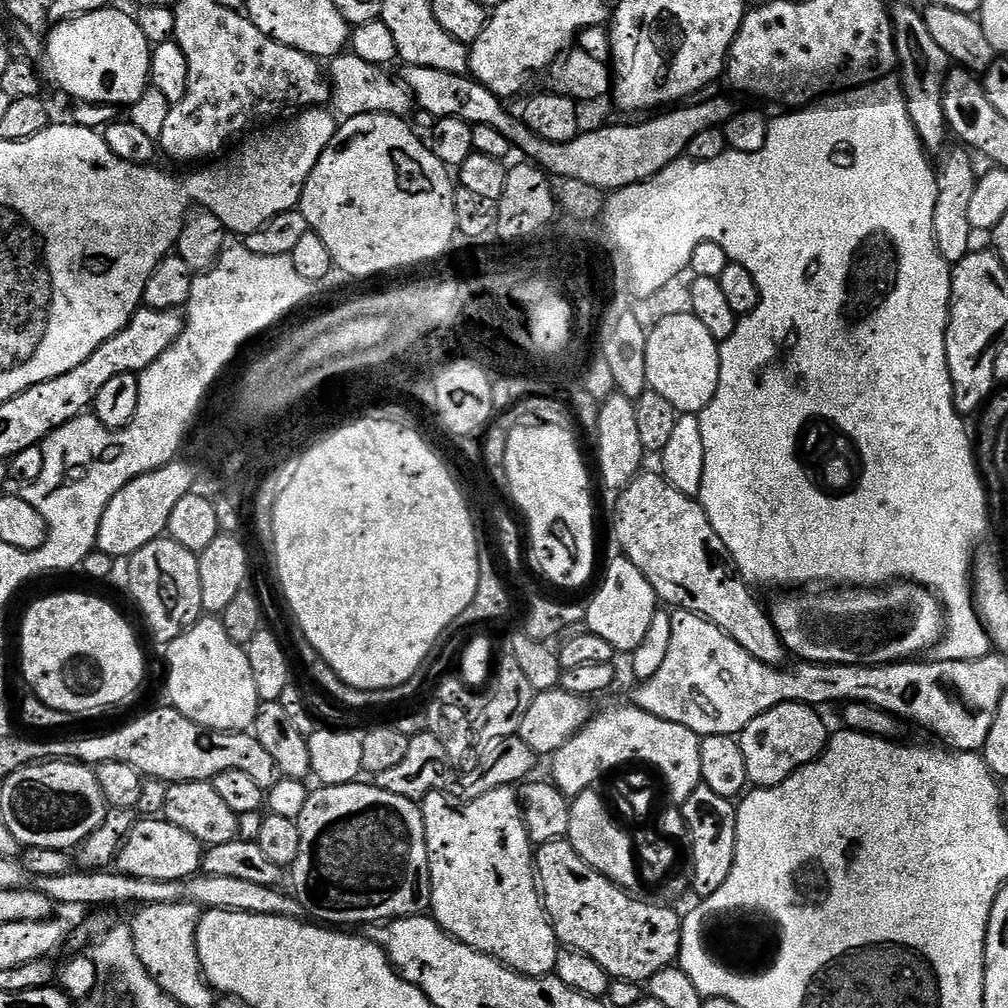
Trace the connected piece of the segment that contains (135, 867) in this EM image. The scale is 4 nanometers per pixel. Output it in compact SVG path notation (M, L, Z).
M140 818L137 819L136 824L130 830L130 834L125 836L124 843L120 845L120 850L114 857L114 864L124 876L146 878L147 880L157 880L158 882L188 880L191 876L197 875L201 871L205 851L205 845L201 844L198 838L194 838L194 834L186 834L186 830L181 830L179 826L174 826L168 820L163 818L144 820L144 818Z

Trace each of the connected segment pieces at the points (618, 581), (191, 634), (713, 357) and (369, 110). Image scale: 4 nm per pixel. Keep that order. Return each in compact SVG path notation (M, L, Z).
M616 554L609 562L604 581L597 586L592 601L586 604L586 628L598 634L598 638L610 642L617 653L631 654L642 644L657 611L657 594L650 582L646 582L642 570L638 570L638 566L634 566L634 562L630 562L623 554Z
M223 619L197 620L195 626L167 645L166 652L171 707L198 722L198 726L219 732L246 732L255 725L262 701L254 683L254 670L250 670L247 651L226 634Z
M691 311L676 312L657 322L646 342L648 388L662 394L680 414L699 414L714 398L720 377L720 344Z
M341 54L331 57L326 72L332 85L331 103L340 107L339 115L344 120L366 114L382 114L383 116L411 117L414 112L414 101L410 90L391 71L385 70L379 64L362 62L362 58L351 54Z

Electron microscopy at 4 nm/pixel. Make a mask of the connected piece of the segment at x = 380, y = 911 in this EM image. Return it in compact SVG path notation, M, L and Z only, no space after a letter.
M353 782L344 785L323 785L309 791L306 806L302 806L300 819L296 821L302 834L302 842L298 845L298 858L290 869L296 901L305 913L309 912L313 921L324 926L352 926L348 924L364 924L371 926L390 920L400 920L404 916L419 916L427 913L432 907L432 879L430 878L430 858L426 846L426 826L421 805L410 798L402 798L398 794L390 794L390 790L382 790L375 783Z

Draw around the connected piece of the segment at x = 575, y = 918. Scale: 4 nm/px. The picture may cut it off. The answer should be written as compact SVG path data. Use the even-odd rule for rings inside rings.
M566 838L539 845L535 849L534 859L544 909L548 911L548 921L556 931L557 941L563 947L582 950L582 954L590 954L590 958L594 958L594 962L598 962L598 966L602 966L602 970L606 970L609 977L618 980L647 982L652 975L663 968L673 967L679 961L682 916L670 908L672 906L659 908L656 904L636 900L640 898L631 892L625 892L610 878L590 867Z

